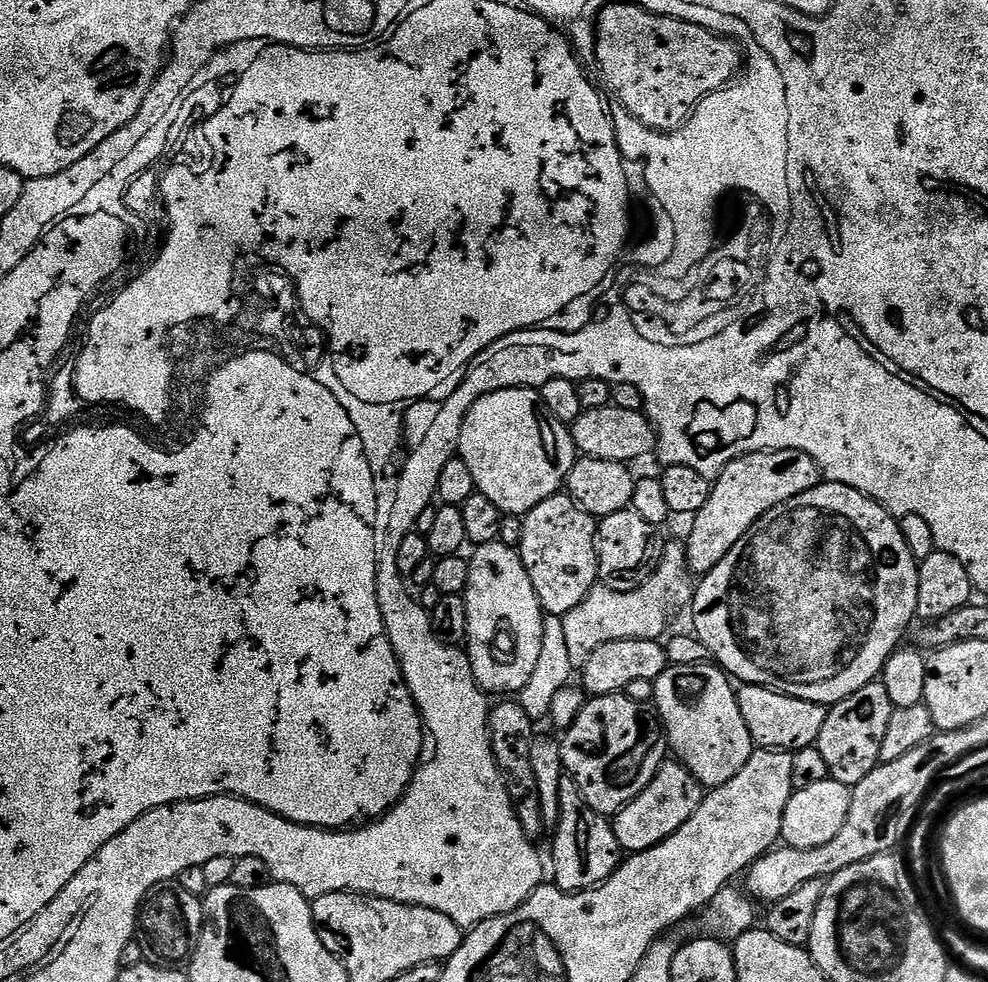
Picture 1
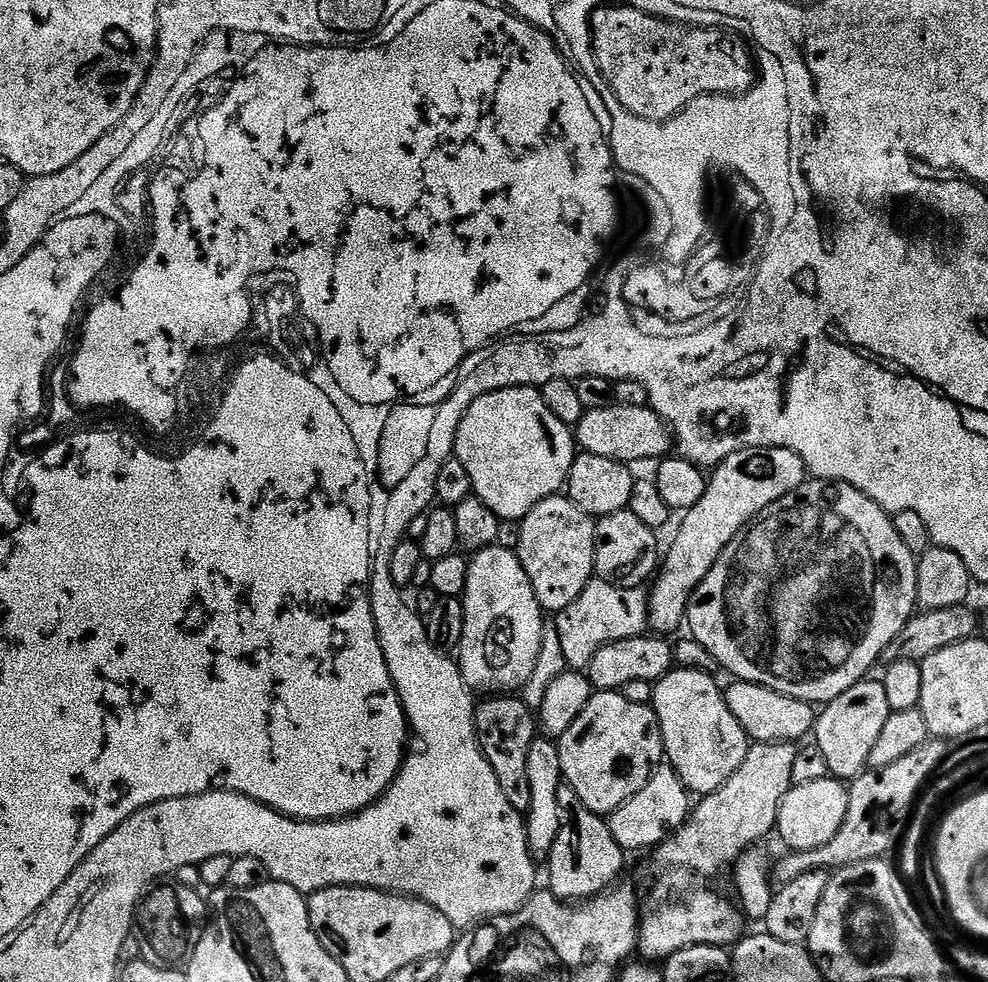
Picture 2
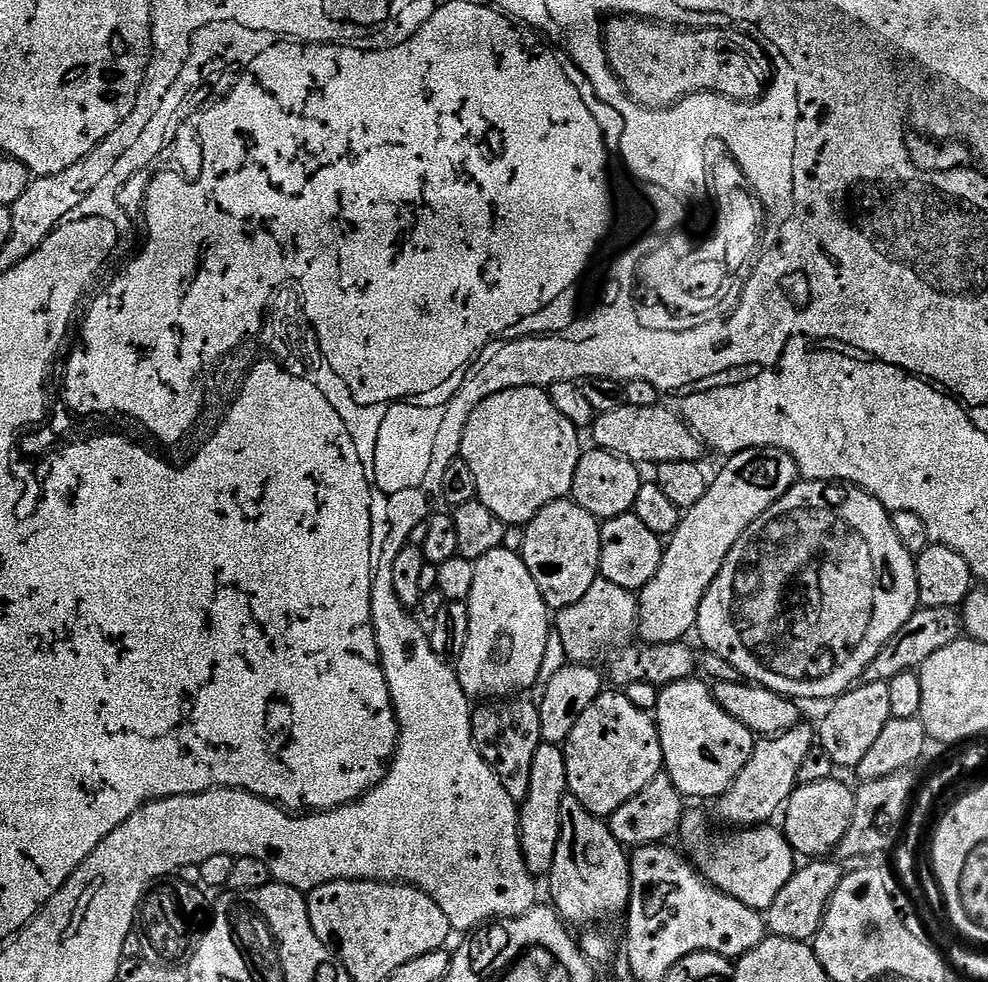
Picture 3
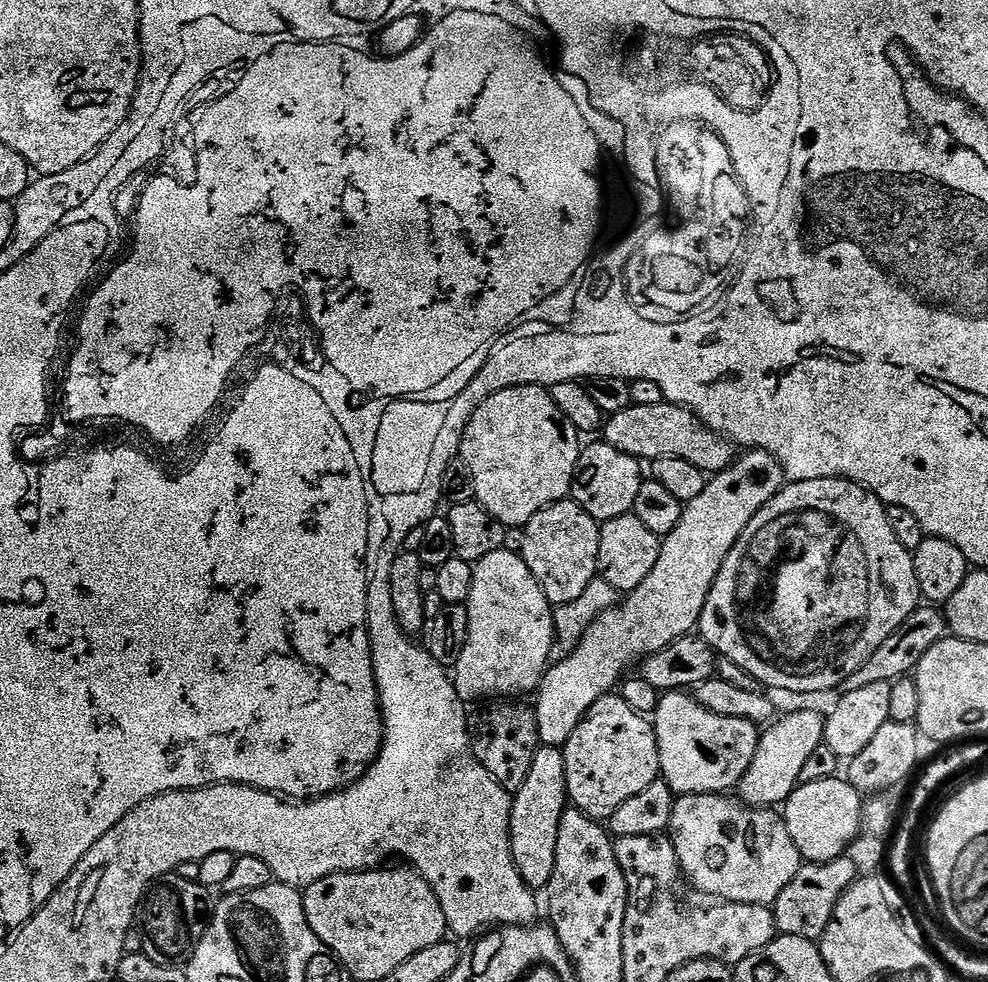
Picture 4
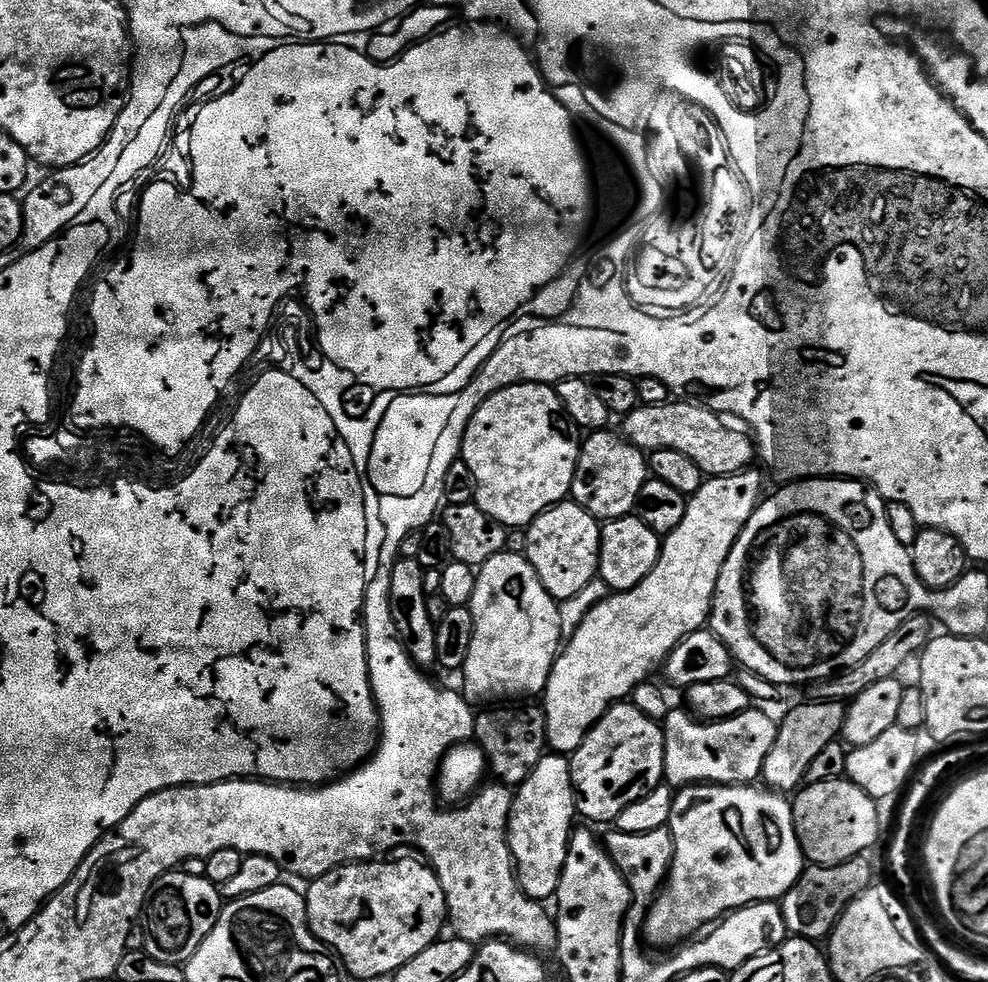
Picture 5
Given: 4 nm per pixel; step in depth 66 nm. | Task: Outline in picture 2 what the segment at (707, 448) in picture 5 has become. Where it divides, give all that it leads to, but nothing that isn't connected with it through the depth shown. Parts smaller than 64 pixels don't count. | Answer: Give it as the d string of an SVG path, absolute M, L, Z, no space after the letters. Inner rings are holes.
M615 402L609 408L585 411L582 422L575 425L574 439L583 451L598 454L598 458L619 460L629 466L635 465L635 460L659 461L674 448L671 428L651 406L622 406Z

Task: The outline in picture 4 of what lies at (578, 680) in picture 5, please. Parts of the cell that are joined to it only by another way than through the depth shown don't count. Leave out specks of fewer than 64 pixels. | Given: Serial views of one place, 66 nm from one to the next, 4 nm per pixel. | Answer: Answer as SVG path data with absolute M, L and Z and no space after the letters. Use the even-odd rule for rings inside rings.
M748 450L743 454L745 456L741 460L739 457L727 470L715 473L705 483L702 494L698 494L698 498L684 505L684 513L678 526L670 535L663 537L660 557L654 570L646 578L646 582L642 582L642 586L638 586L633 592L627 593L625 600L628 601L624 600L619 606L612 607L597 617L576 648L564 656L565 660L557 659L544 673L544 679L541 680L538 689L538 697L540 696L538 712L546 721L546 727L542 732L545 745L567 744L568 739L594 706L594 702L609 695L621 683L620 675L631 664L632 667L639 665L641 660L662 650L667 644L673 644L683 636L697 631L700 615L706 606L706 598L722 570L724 559L730 554L730 550L738 542L746 526L750 526L755 516L779 494L786 484L786 474L782 466L769 452Z

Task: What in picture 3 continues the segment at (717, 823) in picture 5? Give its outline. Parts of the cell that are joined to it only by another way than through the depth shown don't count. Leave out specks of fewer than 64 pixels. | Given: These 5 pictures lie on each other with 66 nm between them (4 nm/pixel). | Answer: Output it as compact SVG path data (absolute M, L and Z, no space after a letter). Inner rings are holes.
M688 810L680 820L679 835L692 847L690 856L700 875L715 886L716 891L730 894L751 908L766 910L798 867L797 853L788 845L783 831L772 827L748 826L733 831L736 832L733 836L711 836L707 818L700 812Z

